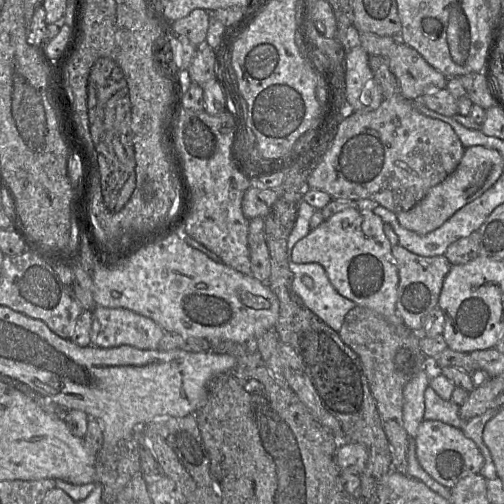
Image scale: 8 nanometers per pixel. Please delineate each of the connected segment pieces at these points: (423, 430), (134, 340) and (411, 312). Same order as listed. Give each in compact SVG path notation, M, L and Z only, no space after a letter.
M423 420L415 437L416 456L421 467L437 482L452 488L461 479L480 473L484 456L463 430L437 420Z
M96 306L92 310L90 343L99 348L132 346L142 350L157 350L165 331L153 320L124 308Z
M400 245L392 246L392 255L399 274L396 311L404 325L421 336L421 330L426 317L438 306L444 278L452 265L444 255L433 257L420 256Z

